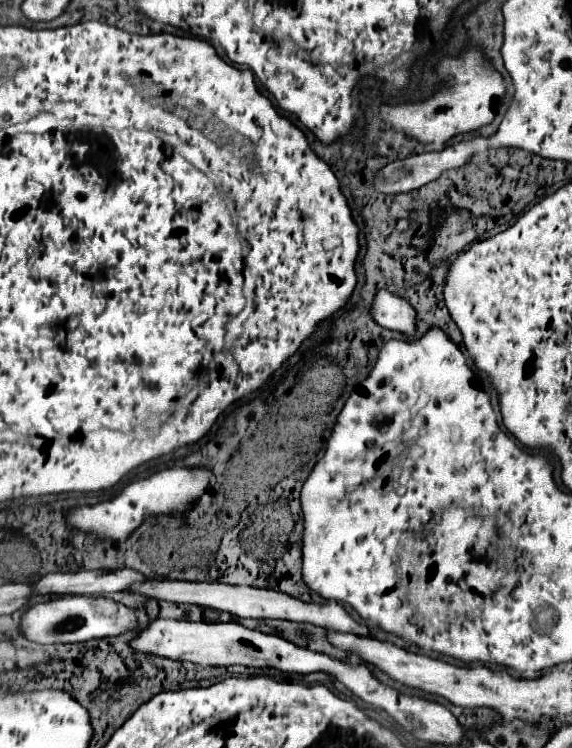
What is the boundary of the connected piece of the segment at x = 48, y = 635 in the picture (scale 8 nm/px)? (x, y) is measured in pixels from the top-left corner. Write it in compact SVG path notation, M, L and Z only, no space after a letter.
M59 596L49 602L31 604L21 618L21 632L39 644L57 642L87 642L95 638L119 636L131 630L139 630L139 618L135 608L123 606L111 598L101 596Z

